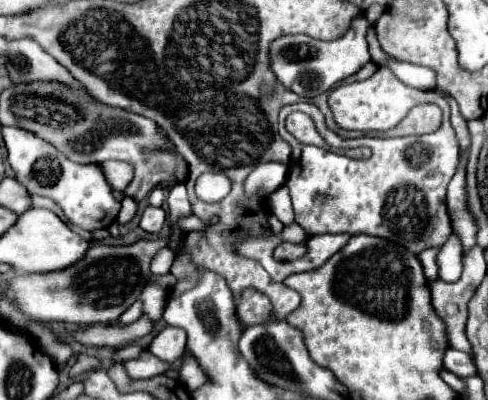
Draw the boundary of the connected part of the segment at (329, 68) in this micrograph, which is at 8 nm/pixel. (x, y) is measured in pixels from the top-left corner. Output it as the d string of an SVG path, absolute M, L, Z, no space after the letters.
M359 16L353 20L349 32L331 42L321 42L313 40L309 36L279 36L277 40L271 42L269 46L269 62L275 78L289 88L291 92L303 96L303 98L315 98L323 92L327 92L333 84L341 82L343 78L351 76L359 68L363 68L369 62L369 52L367 52L367 42L365 42L365 32L367 32L369 22L365 16Z

